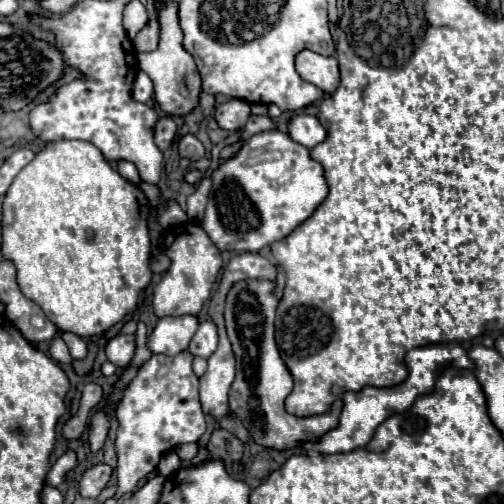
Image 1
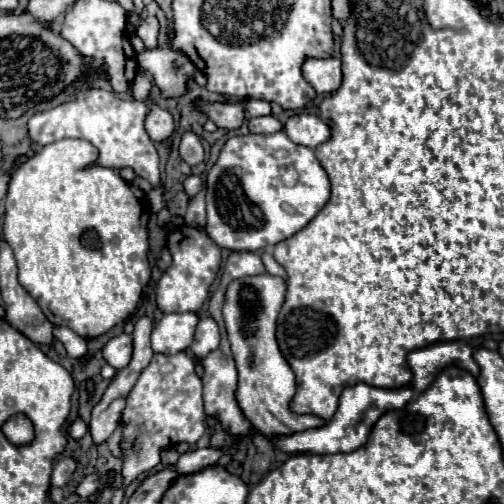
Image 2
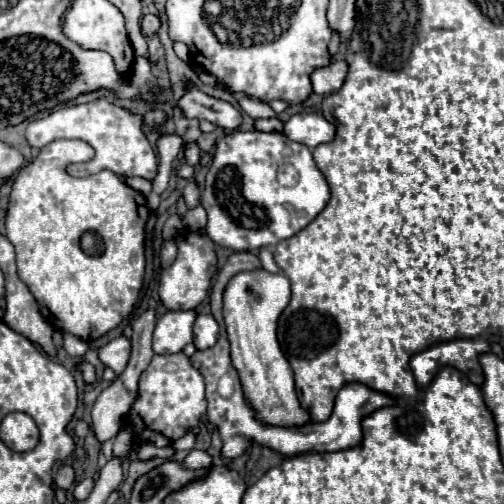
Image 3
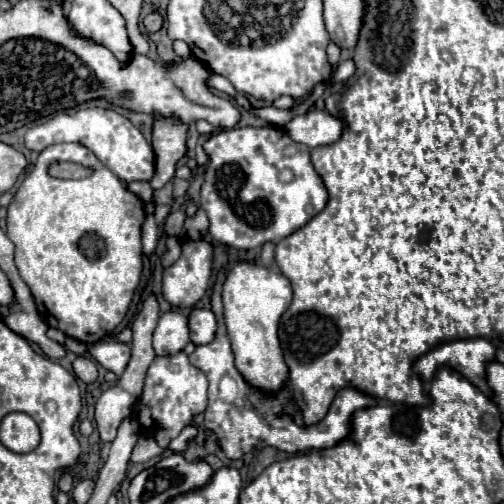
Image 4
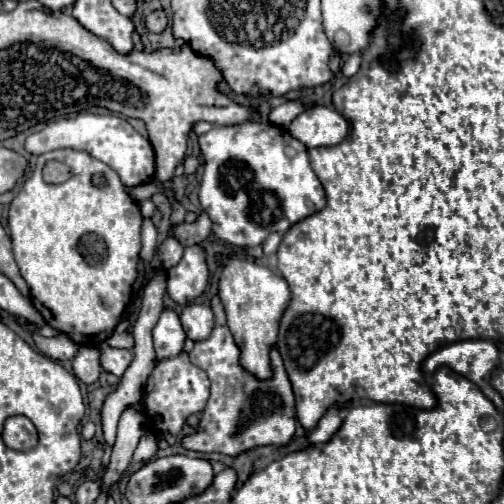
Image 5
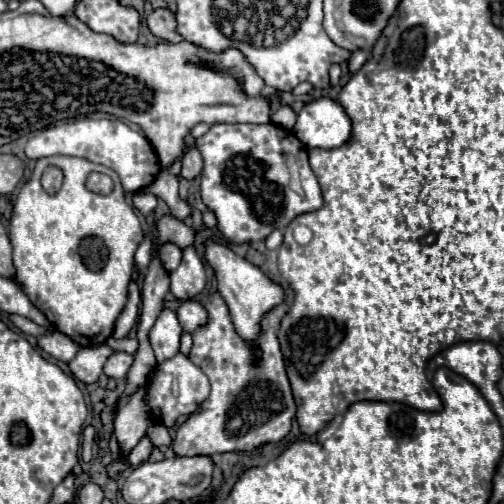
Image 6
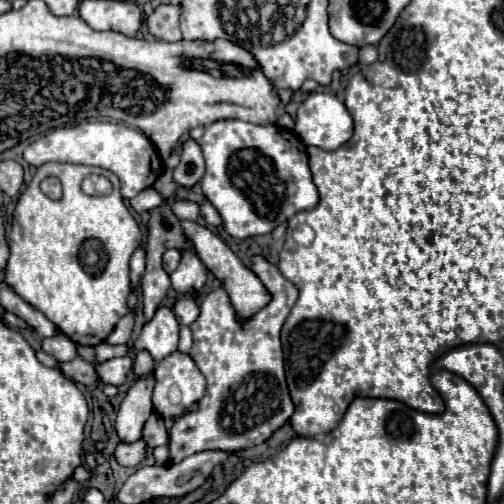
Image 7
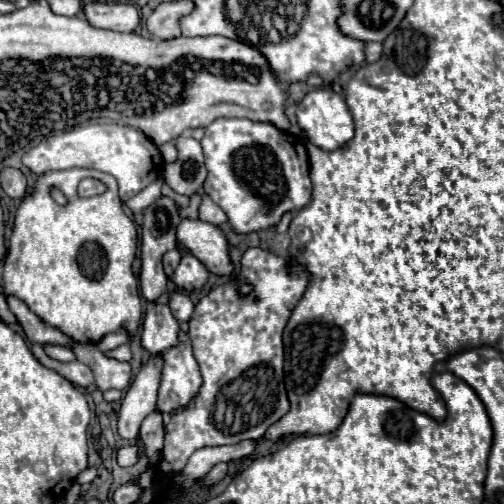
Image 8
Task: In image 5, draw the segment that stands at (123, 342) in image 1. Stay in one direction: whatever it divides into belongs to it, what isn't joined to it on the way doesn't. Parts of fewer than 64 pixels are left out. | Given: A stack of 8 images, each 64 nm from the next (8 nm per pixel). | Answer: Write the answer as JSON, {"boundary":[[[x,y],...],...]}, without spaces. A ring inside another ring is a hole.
{"boundary":[[[102,344],[102,368],[114,376],[122,376],[126,372],[126,368],[130,366],[134,354],[130,350],[118,350],[118,348],[110,348],[108,344]]]}

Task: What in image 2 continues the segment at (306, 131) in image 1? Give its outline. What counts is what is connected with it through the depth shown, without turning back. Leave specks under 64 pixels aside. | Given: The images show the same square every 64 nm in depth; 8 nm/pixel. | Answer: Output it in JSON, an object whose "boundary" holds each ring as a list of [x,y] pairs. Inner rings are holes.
{"boundary":[[[314,114],[290,116],[288,122],[284,124],[284,132],[288,134],[292,142],[308,146],[308,148],[316,148],[318,144],[330,140],[330,126],[324,124]]]}

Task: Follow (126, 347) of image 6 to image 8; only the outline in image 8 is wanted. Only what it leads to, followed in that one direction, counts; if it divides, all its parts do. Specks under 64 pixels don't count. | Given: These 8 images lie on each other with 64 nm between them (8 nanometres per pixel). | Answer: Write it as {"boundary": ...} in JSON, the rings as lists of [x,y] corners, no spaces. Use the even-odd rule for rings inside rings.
{"boundary":[[[150,302],[142,324],[142,346],[150,354],[164,354],[178,342],[178,320],[166,304]]]}

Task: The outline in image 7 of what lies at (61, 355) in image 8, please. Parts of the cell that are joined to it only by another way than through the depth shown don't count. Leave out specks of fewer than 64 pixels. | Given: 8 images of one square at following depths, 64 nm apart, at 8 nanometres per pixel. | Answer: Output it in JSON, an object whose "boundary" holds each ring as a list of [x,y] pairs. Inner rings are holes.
{"boundary":[[[60,334],[60,336],[56,336],[56,338],[46,338],[46,340],[42,342],[42,350],[44,350],[46,354],[54,356],[58,362],[74,360],[74,358],[78,356],[74,348],[76,348],[74,342],[72,342],[68,336],[64,336],[64,334]]]}

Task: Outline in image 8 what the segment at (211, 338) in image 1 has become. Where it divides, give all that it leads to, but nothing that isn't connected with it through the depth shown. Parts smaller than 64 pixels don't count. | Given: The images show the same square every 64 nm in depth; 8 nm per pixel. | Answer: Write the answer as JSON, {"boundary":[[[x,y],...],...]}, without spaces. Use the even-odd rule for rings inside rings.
{"boundary":[[[174,290],[174,292],[170,294],[168,306],[170,306],[172,314],[176,316],[176,320],[180,320],[180,322],[190,320],[192,310],[194,310],[194,304],[192,304],[192,300],[188,298],[188,294],[184,294],[184,292],[180,292],[180,290]]]}

